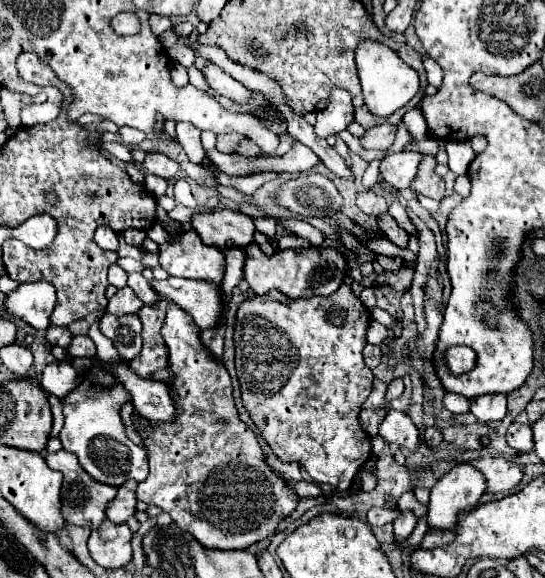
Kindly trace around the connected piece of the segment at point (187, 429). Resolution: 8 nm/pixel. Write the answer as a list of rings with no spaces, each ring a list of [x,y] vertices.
[[[169,303],[161,335],[169,347],[169,365],[175,371],[171,397],[177,413],[175,423],[153,423],[155,429],[141,433],[149,457],[149,475],[139,483],[137,499],[161,507],[181,529],[189,531],[207,549],[249,549],[249,545],[275,533],[279,521],[297,507],[299,497],[289,491],[283,479],[265,463],[265,453],[255,433],[239,419],[227,369],[215,363],[209,351],[205,351],[199,341],[199,327],[179,305]]]

